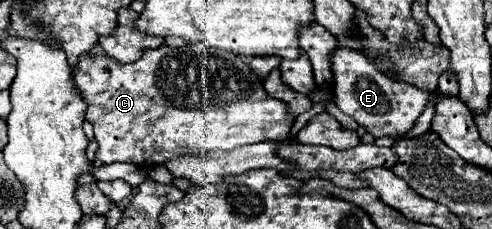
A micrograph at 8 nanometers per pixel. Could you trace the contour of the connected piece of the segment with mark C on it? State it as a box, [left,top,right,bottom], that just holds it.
[74,43,296,167]

